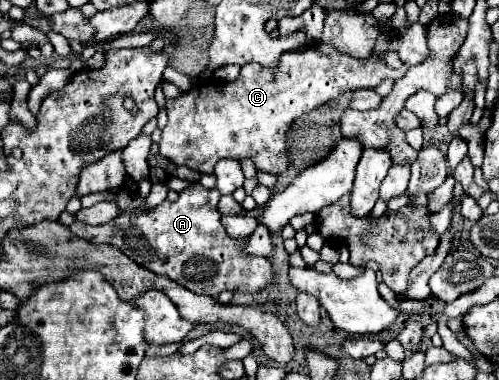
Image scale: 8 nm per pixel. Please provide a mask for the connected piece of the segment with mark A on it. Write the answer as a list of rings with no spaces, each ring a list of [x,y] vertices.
[[[197,182],[185,188],[175,202],[163,200],[151,210],[145,208],[145,198],[131,188],[121,186],[115,194],[119,204],[117,218],[101,226],[75,222],[71,224],[71,232],[93,244],[113,244],[143,268],[167,276],[195,294],[207,294],[213,298],[225,290],[253,294],[271,284],[273,268],[269,260],[243,254],[247,242],[235,240],[225,232],[221,214],[217,212],[217,188],[209,190]]]

